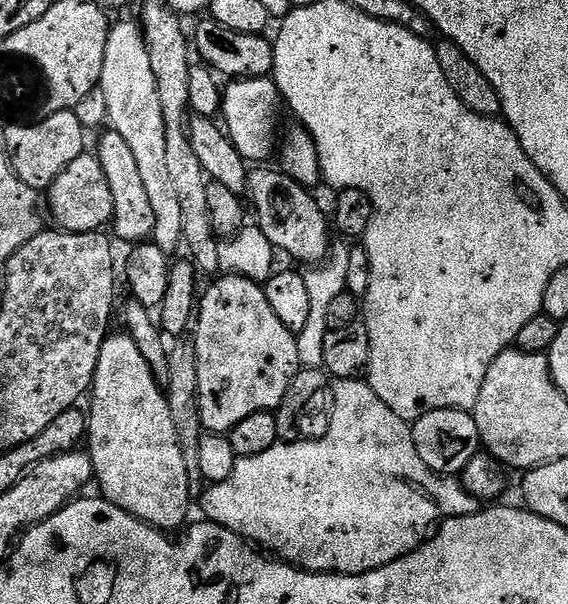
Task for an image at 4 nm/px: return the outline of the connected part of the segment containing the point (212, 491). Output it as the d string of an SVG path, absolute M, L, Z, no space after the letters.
M362 378L337 379L336 389L332 394L334 411L330 414L330 427L323 438L310 438L296 442L279 440L268 452L260 452L256 456L239 457L237 464L232 468L232 476L223 482L215 482L202 494L200 504L205 521L214 522L218 526L228 528L233 534L238 534L247 542L271 555L277 556L281 561L297 566L300 570L310 570L314 574L363 574L372 572L376 568L384 568L384 564L392 564L400 560L405 554L411 554L418 549L428 537L426 529L437 527L447 518L463 518L469 514L476 514L480 509L480 500L476 495L470 494L457 477L437 474L424 460L420 460L420 452L416 452L416 440L412 440L411 423L405 422L376 392L371 388L369 381Z

